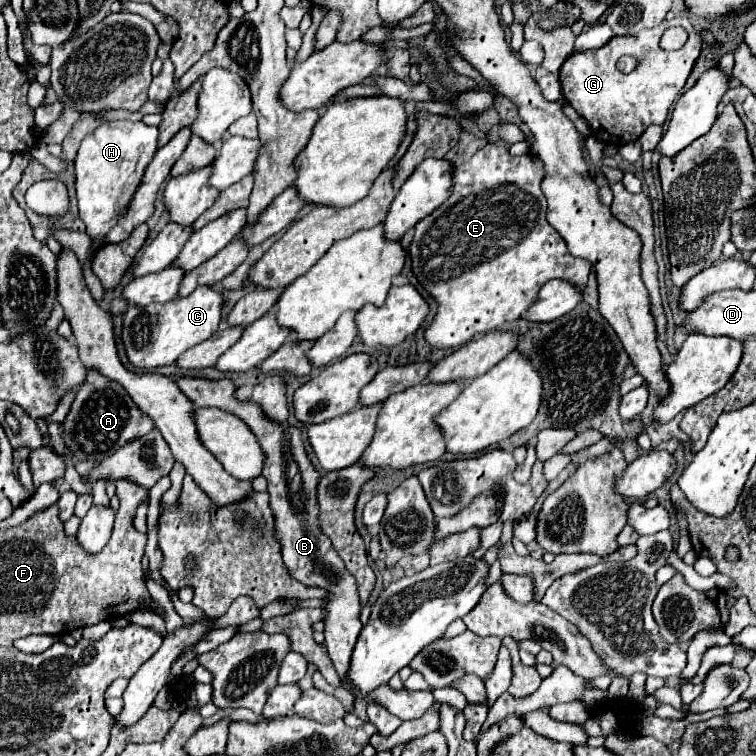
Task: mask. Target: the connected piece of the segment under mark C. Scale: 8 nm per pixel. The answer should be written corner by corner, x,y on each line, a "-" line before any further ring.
197,287
191,295
175,297
169,303
151,303
149,307
129,305
129,309
125,311
121,333
129,361
135,367
145,369
171,365
173,361
177,361
181,353
209,339
219,329
221,309
223,309
223,291
213,287

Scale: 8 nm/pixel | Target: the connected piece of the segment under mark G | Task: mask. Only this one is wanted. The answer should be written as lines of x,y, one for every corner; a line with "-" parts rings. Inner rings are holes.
679,15
673,19
673,25
681,25
689,33
687,43
679,51
665,51
659,47
659,39
669,27
669,21
663,21
661,25
643,29
637,35
613,37
601,49
575,51
563,63
559,71
563,97
581,117
585,117
593,137
601,143
625,145
639,139
649,125
663,125
667,121
669,107
681,93
695,65
695,59
701,53
701,37
689,23
689,19
685,15
-
623,55
631,55
637,59
635,71
627,75
617,71
615,67
615,63

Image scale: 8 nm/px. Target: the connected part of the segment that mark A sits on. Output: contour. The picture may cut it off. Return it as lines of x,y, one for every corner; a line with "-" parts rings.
89,373
87,383
77,393
77,399
65,419
63,441
75,461
101,461
113,455
125,443
149,433
153,427
153,421
139,411
119,383
99,373

